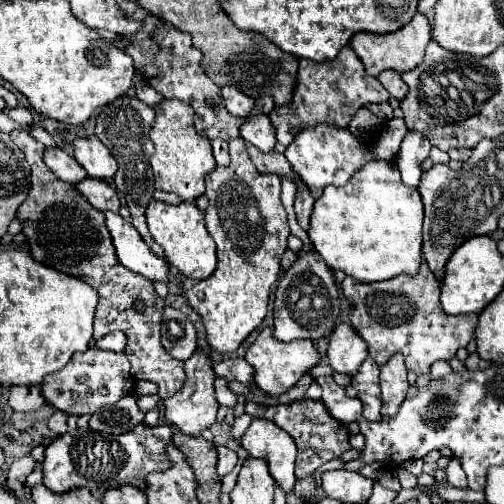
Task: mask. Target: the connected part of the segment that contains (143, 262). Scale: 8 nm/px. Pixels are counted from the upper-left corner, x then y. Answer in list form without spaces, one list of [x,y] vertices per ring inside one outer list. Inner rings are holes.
[[[106,212],[106,226],[112,234],[116,256],[120,264],[124,264],[128,270],[142,274],[150,282],[164,282],[170,280],[170,268],[164,258],[156,256],[148,244],[142,240],[142,236],[136,232],[136,228],[124,220],[120,214]]]

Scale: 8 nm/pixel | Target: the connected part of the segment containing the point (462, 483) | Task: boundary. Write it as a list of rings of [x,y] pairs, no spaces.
[[[452,460],[450,464],[448,464],[448,468],[446,468],[446,478],[448,478],[448,482],[452,484],[452,486],[456,486],[456,488],[468,488],[468,482],[466,482],[466,474],[462,472],[462,468],[460,468],[460,464],[458,464],[458,460]]]

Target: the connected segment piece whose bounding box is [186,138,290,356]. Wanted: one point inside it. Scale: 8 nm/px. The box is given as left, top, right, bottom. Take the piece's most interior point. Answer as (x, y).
(245, 217)

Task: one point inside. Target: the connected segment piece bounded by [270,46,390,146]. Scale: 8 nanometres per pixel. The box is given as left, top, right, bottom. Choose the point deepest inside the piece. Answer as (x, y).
(330, 92)

